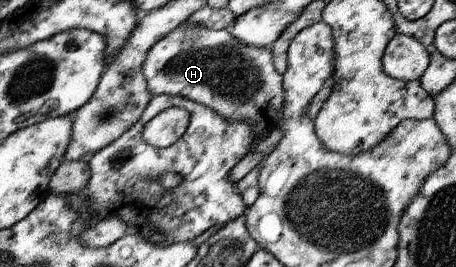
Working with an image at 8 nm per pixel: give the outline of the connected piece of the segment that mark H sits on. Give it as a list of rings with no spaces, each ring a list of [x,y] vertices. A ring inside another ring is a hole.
[[[185,21],[175,28],[169,36],[161,38],[149,52],[144,72],[152,96],[179,95],[186,99],[208,106],[221,113],[228,121],[245,120],[251,126],[251,134],[262,141],[284,115],[286,90],[284,75],[275,68],[275,56],[268,46],[249,46],[241,44],[229,29],[213,30],[201,28],[197,24]]]

